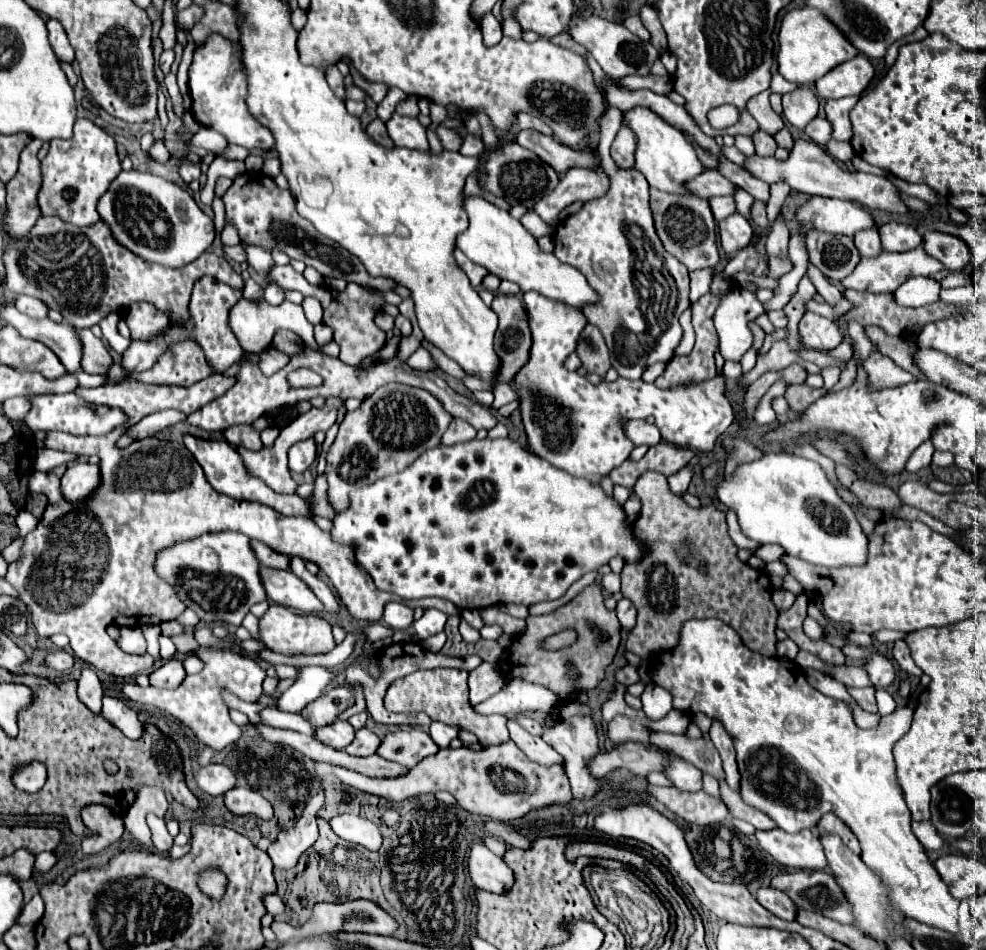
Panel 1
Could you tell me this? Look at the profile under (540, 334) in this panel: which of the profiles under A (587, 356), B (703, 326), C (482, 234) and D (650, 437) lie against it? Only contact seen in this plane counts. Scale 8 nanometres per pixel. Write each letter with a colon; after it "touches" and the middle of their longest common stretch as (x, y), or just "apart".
A: touches (578, 337)
B: touches (683, 382)
C: touches (552, 298)
D: touches (625, 432)

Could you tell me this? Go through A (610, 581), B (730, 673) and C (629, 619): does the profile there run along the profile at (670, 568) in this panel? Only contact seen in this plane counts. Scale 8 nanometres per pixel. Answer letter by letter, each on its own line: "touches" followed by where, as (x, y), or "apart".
A: touches (621, 582)
B: touches (723, 623)
C: touches (635, 609)

